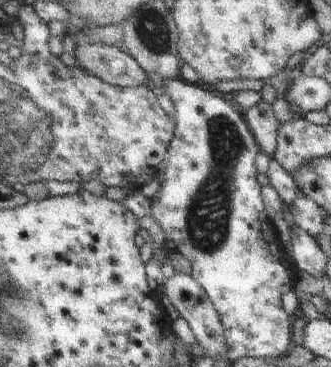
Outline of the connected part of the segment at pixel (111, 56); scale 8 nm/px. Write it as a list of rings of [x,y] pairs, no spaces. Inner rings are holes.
[[[83,44],[75,49],[75,58],[91,75],[121,87],[149,87],[150,77],[134,57],[113,45]]]

